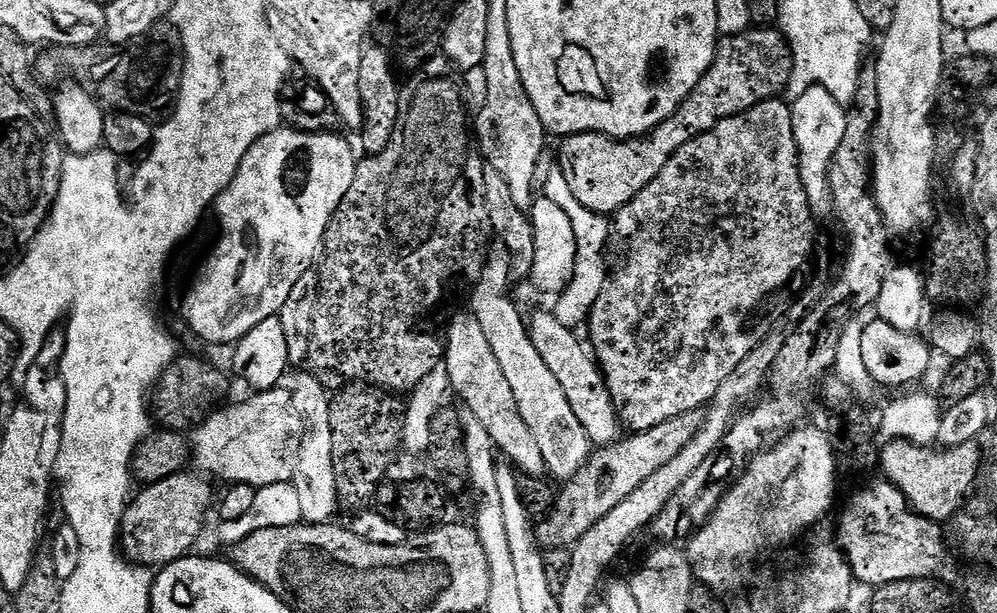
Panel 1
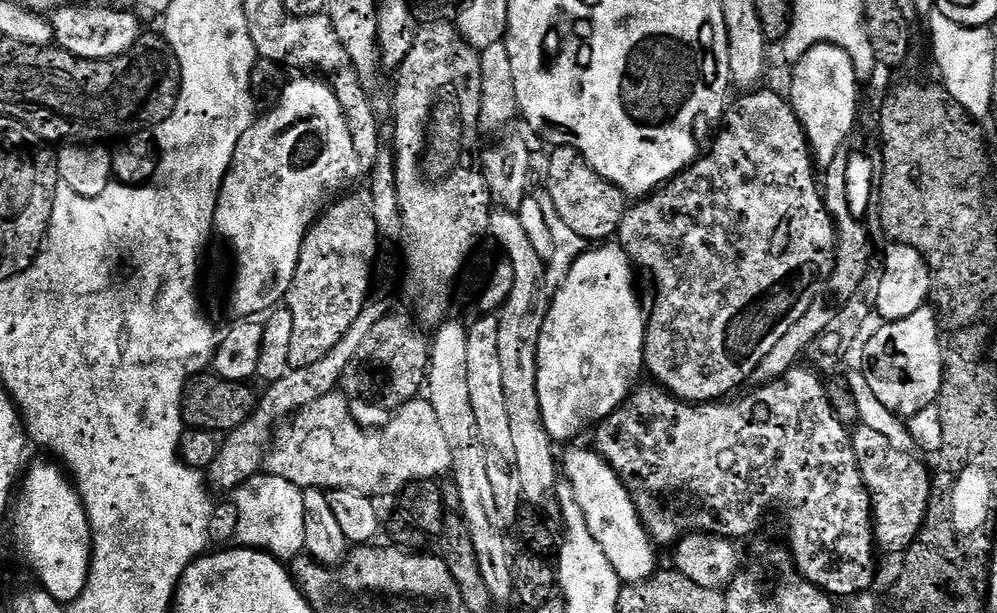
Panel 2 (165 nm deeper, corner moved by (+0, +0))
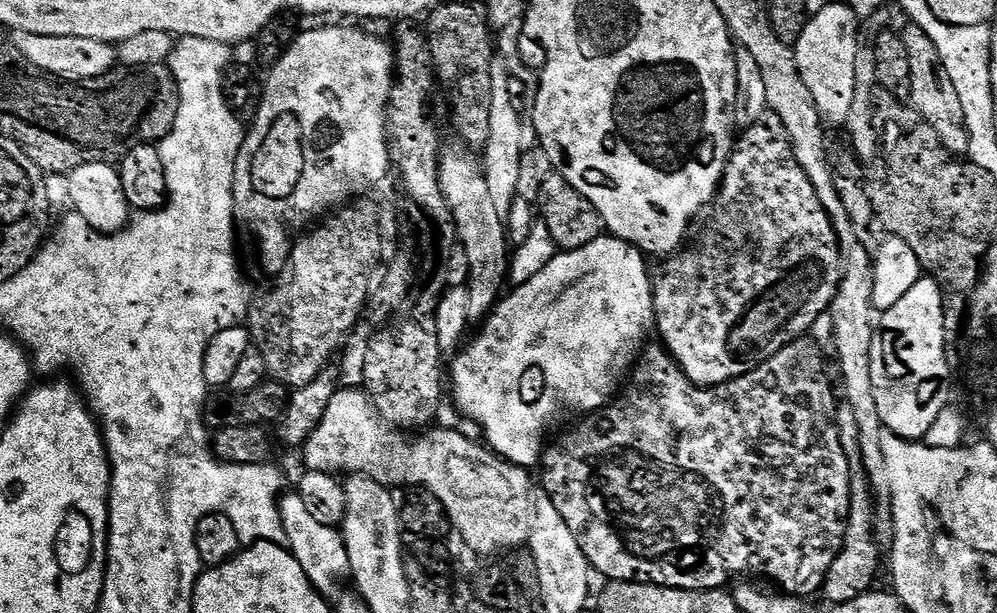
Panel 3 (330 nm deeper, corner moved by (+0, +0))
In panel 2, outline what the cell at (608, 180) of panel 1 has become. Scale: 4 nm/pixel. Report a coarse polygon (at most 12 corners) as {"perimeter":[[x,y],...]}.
{"perimeter":[[553,147],[548,196],[571,235],[615,237],[623,190]]}

